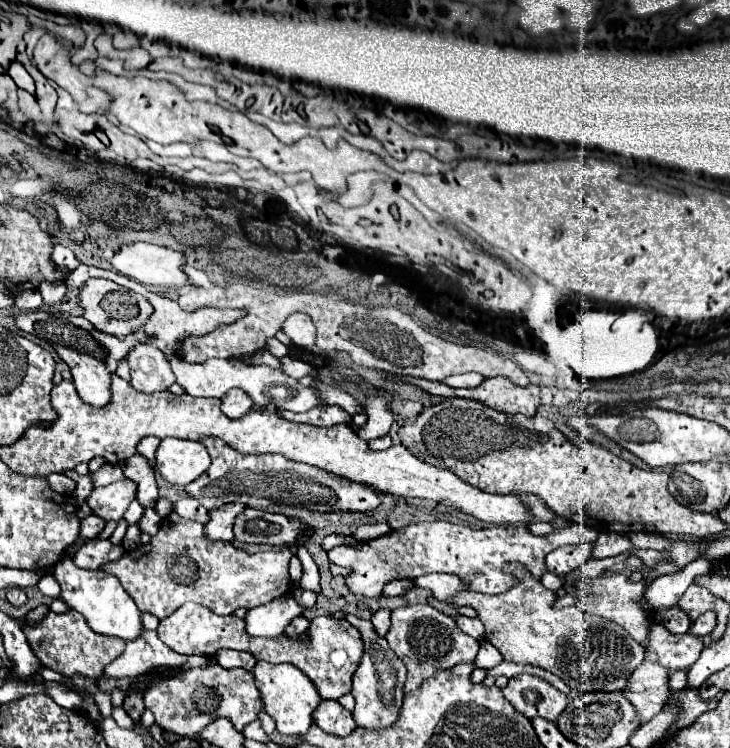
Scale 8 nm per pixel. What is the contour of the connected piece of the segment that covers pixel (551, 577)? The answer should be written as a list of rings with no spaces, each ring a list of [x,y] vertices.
[[[547,571],[540,579],[541,583],[552,591],[557,591],[563,587],[563,580],[554,573]]]

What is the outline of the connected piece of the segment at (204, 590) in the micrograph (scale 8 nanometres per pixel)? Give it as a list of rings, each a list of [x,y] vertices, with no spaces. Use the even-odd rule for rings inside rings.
[[[171,512],[163,518],[157,536],[149,544],[137,550],[125,552],[121,560],[103,566],[105,572],[115,574],[127,594],[135,600],[141,612],[151,612],[157,618],[171,616],[181,604],[197,602],[215,614],[233,614],[237,608],[255,608],[285,596],[291,590],[289,584],[289,560],[287,548],[247,554],[231,542],[209,540],[203,534],[203,524],[185,520]]]

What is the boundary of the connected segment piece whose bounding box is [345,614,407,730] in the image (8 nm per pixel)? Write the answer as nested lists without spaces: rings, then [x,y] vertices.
[[[347,614],[345,618],[349,624],[353,624],[361,632],[361,638],[365,644],[365,652],[361,656],[357,672],[353,674],[353,688],[351,688],[351,696],[355,698],[353,718],[355,718],[357,726],[365,726],[371,730],[387,728],[397,720],[397,714],[401,710],[403,696],[405,696],[403,686],[405,686],[405,678],[407,678],[407,668],[397,658],[397,654],[389,648],[389,642],[385,640],[385,636],[379,636],[375,632],[371,620],[357,618],[353,614]]]

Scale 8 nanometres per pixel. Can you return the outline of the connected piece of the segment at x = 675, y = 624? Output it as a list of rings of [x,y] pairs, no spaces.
[[[671,606],[663,612],[663,624],[671,634],[685,634],[691,628],[689,616],[685,616],[685,612],[679,606]]]

